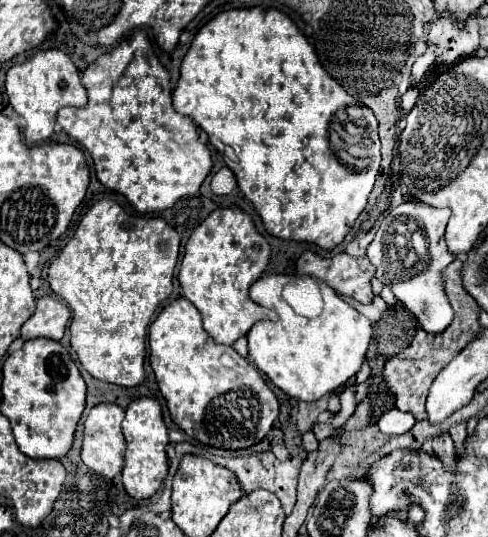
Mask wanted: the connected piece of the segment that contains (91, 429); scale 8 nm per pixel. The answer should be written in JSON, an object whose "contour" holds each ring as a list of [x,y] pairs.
{"contour":[[[104,402],[90,410],[84,422],[84,442],[82,442],[82,462],[106,478],[114,478],[122,472],[124,466],[124,436],[122,436],[124,410],[118,404]]]}

